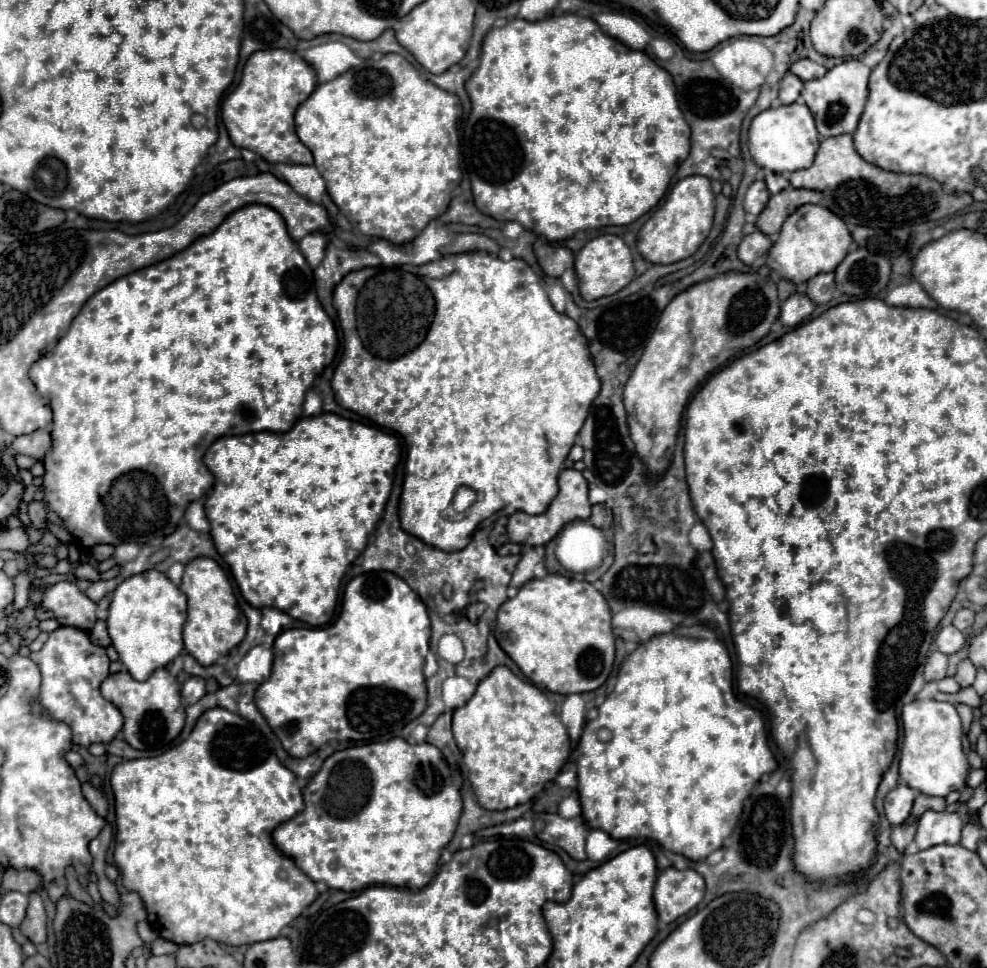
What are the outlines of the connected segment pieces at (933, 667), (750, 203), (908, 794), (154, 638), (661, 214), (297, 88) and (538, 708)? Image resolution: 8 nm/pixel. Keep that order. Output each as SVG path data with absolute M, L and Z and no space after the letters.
M932 652L926 658L926 666L924 666L924 678L926 678L926 682L944 678L946 676L946 664L948 664L948 656L944 656L942 652Z
M756 180L756 182L750 184L750 188L748 188L748 192L746 192L746 198L744 198L744 210L746 210L748 214L758 216L758 214L764 210L768 198L770 198L770 192L768 192L766 184L760 182L760 180Z
M898 784L888 796L884 798L884 814L892 826L900 826L912 810L916 798L916 790L908 788L906 784Z
M146 570L124 580L112 594L108 610L108 634L120 662L136 680L146 680L156 668L168 666L182 650L182 626L186 620L186 596L166 574Z
M688 176L670 190L666 202L654 210L638 236L640 254L652 264L672 264L692 256L710 234L714 218L714 194L706 176Z
M284 48L254 52L246 60L240 84L222 102L222 120L234 146L248 148L272 164L312 164L312 152L296 136L294 112L316 86L316 72L296 52Z
M498 666L486 676L474 696L462 706L454 710L452 718L454 740L464 756L464 764L470 772L472 790L486 810L508 810L532 800L548 782L552 782L571 754L571 741L566 728L554 714L554 706L548 698L530 682L520 680L506 666Z

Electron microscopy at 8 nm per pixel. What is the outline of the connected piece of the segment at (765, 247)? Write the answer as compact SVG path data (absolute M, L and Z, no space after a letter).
M754 230L752 234L748 234L748 236L744 236L744 240L740 242L740 246L738 246L738 258L744 262L744 264L752 264L756 258L760 258L760 256L766 256L768 254L768 250L772 248L772 240L770 240L770 236L766 236L764 232L760 232L760 230Z

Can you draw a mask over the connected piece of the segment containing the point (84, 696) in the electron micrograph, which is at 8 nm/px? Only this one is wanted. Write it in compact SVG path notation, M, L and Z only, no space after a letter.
M60 626L50 632L48 642L40 652L32 652L30 658L38 664L42 672L42 688L40 702L48 710L54 720L66 722L72 728L72 740L78 746L88 748L94 742L108 744L122 730L122 714L120 710L102 698L100 684L108 676L110 660L106 650L96 646L86 632L78 628Z

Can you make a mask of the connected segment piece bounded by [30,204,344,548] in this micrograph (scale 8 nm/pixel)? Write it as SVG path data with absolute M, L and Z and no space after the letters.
M260 204L244 206L244 208L236 210L236 212L232 212L212 234L198 238L198 240L196 240L194 244L190 244L186 250L182 250L182 252L178 252L178 254L174 254L174 256L170 256L170 258L166 258L166 260L154 264L154 266L148 266L148 268L142 268L142 270L132 272L132 274L128 274L128 276L122 276L122 278L114 280L112 284L108 284L106 288L102 288L100 292L96 292L96 294L84 304L84 308L80 310L80 314L72 320L70 330L60 338L60 342L56 344L56 348L52 350L52 354L46 354L46 356L42 356L36 364L32 364L32 368L30 368L30 370L32 370L32 378L30 378L30 380L34 382L34 386L38 388L38 392L42 394L42 398L46 398L46 402L50 404L50 408L52 408L52 412L54 412L54 422L52 422L52 450L50 450L48 456L42 460L42 462L44 462L44 468L46 468L46 474L44 474L44 498L46 498L48 506L62 518L62 522L66 524L66 530L68 530L72 536L76 536L84 548L92 548L92 546L96 546L96 544L120 544L120 542L148 544L150 538L142 538L142 536L154 536L154 538L156 538L156 536L168 536L168 534L178 526L178 522L182 520L184 510L186 510L188 504L190 504L190 498L192 498L192 502L194 502L194 500L200 500L202 496L206 496L206 494L210 492L210 488L212 488L212 484L214 484L212 472L202 464L202 456L204 456L204 452L210 448L210 444L212 444L216 438L226 436L226 434L250 434L250 432L264 432L264 430L268 430L268 432L288 432L288 430L296 424L296 420L302 416L304 396L306 396L306 392L313 387L314 378L320 374L327 374L327 381L330 383L334 370L341 361L343 350L344 345L337 335L334 322L328 318L328 314L324 312L322 304L320 304L318 298L316 298L312 268L308 266L306 258L302 256L298 244L296 244L296 242L290 238L290 234L286 232L286 224L284 224L282 216L280 216L276 210L272 210L272 208L268 208L268 206L260 206Z

